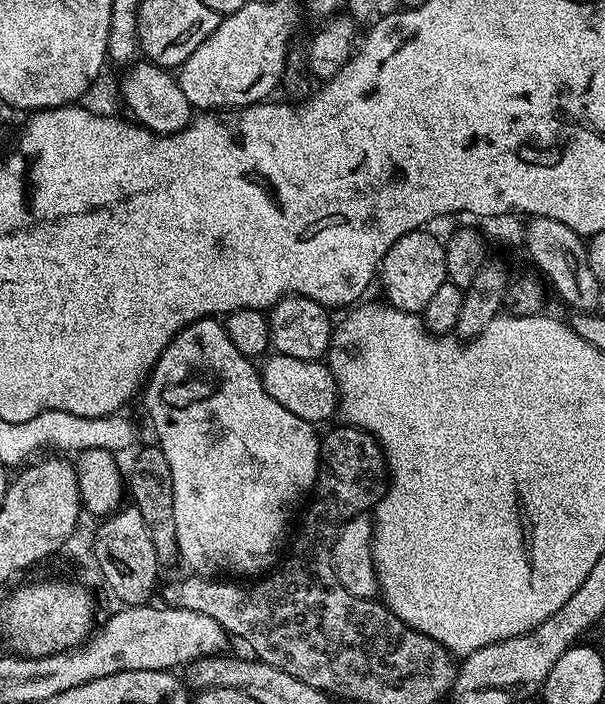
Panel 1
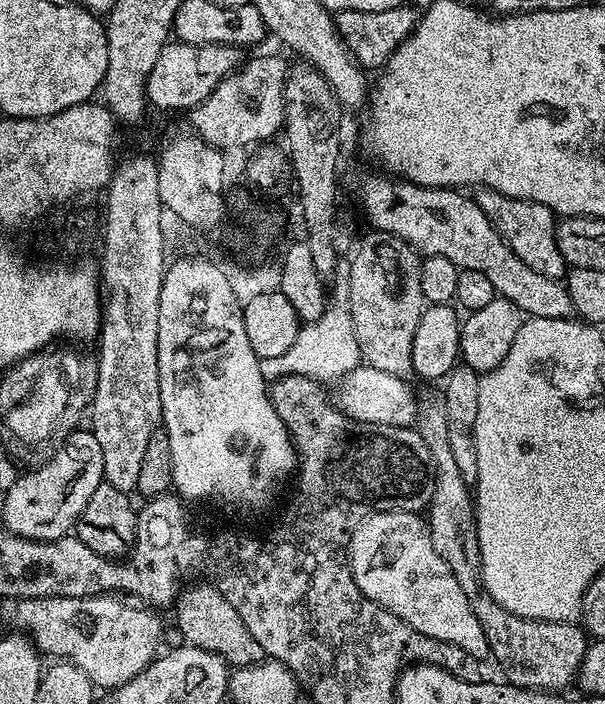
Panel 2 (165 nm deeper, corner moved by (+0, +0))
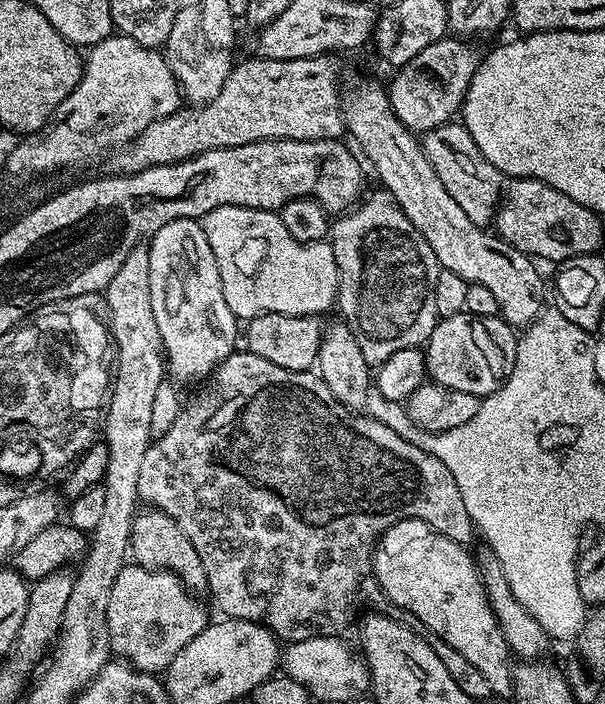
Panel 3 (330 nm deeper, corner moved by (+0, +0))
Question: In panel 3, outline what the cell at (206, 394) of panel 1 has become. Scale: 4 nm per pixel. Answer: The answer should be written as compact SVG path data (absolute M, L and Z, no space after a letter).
M200 220L166 222L151 233L146 247L150 258L150 306L158 321L158 334L162 334L167 375L176 382L203 382L238 348L238 321L226 306L214 250L210 250Z

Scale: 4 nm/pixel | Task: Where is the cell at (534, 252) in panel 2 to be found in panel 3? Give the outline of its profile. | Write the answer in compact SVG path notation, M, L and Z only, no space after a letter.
M463 123L439 124L437 128L423 133L422 143L426 158L430 158L430 166L434 166L434 174L442 178L442 186L446 186L450 198L462 206L470 222L487 229L495 221L496 209L502 203L502 185L506 180L504 173L485 158L482 150L478 150L478 142L474 142L470 130Z

